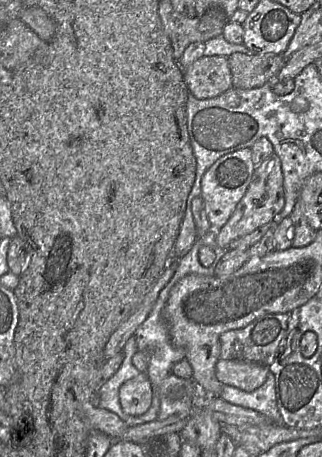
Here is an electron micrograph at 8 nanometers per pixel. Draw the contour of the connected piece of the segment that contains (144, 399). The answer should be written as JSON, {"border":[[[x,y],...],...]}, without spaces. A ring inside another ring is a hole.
{"border":[[[146,373],[123,383],[119,388],[122,411],[131,416],[140,416],[148,411],[153,397],[153,387]]]}

